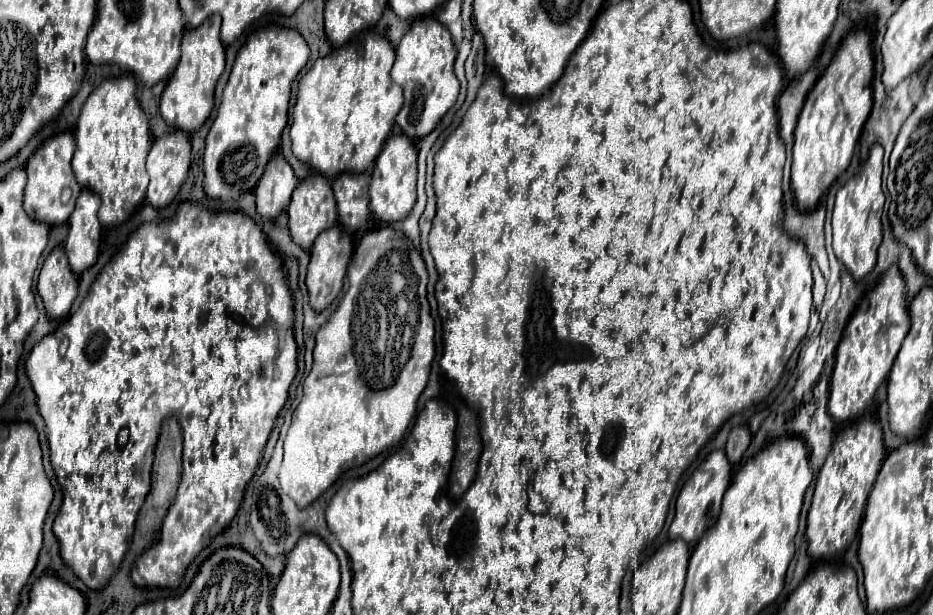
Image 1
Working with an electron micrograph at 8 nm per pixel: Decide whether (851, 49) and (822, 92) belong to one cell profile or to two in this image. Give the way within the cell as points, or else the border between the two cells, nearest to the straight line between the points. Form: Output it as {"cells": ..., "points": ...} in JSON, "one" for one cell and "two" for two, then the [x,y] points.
{"cells":"one","points":[[838,71]]}

